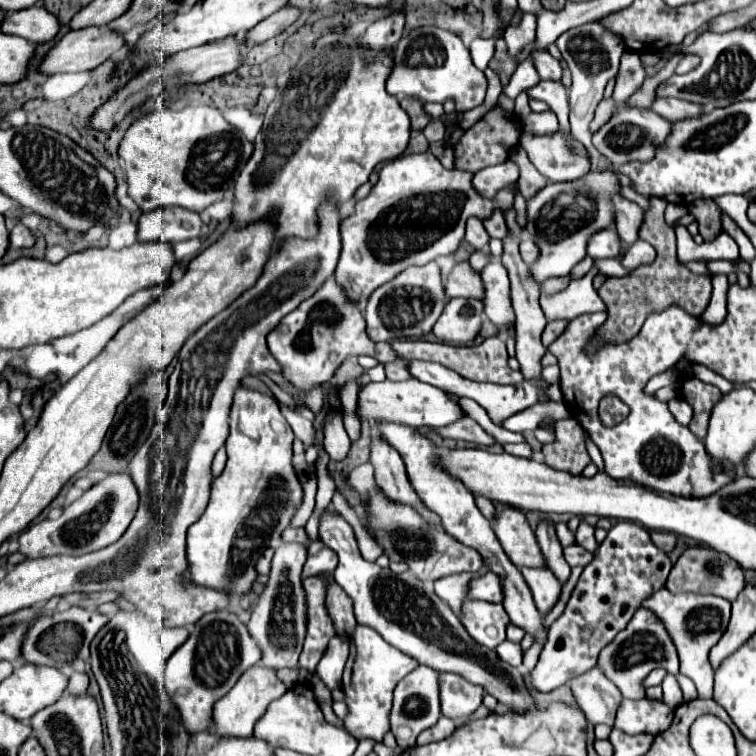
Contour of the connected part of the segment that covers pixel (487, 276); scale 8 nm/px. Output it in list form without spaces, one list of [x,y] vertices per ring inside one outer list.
[[[492,260],[482,268],[480,278],[484,284],[484,314],[490,318],[492,324],[502,326],[502,322],[506,322],[506,318],[512,316],[510,282],[506,268],[500,264],[500,260]]]

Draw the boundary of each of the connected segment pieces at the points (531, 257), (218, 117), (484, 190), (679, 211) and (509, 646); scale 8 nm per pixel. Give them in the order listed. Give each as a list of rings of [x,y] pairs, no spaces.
[[[524,240],[522,242],[522,248],[520,248],[520,254],[522,254],[522,260],[526,264],[532,264],[536,258],[538,258],[538,248],[534,246],[532,240]]]
[[[156,104],[150,114],[132,122],[118,148],[118,156],[124,160],[124,170],[128,176],[128,194],[144,212],[164,206],[180,206],[192,212],[202,212],[206,206],[222,200],[222,186],[236,180],[240,168],[250,160],[252,152],[254,144],[238,126],[230,124],[218,108],[188,106],[184,110],[172,110],[162,108],[160,104]]]
[[[508,160],[498,166],[484,168],[472,176],[472,188],[484,198],[494,198],[502,186],[508,186],[518,180],[518,166]]]
[[[668,204],[668,208],[666,208],[666,224],[668,224],[668,226],[674,226],[674,222],[680,220],[684,214],[688,214],[688,210],[686,210],[684,206]]]
[[[506,640],[506,642],[502,642],[502,644],[496,648],[496,652],[498,652],[498,656],[500,656],[504,662],[508,662],[510,666],[516,666],[516,668],[522,666],[522,646],[520,646],[520,644]]]

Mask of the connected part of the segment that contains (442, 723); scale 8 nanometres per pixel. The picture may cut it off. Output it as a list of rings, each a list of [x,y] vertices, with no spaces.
[[[440,716],[440,720],[438,720],[432,728],[424,730],[424,732],[418,736],[418,746],[444,740],[444,738],[448,738],[454,730],[456,730],[456,722],[450,720],[450,718],[446,718],[446,716]]]

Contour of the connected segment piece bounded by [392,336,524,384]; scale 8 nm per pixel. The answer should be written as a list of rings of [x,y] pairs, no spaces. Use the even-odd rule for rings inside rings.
[[[492,336],[484,340],[478,346],[452,346],[452,344],[442,344],[442,342],[426,342],[426,340],[398,340],[392,342],[394,350],[402,354],[402,358],[418,358],[418,360],[430,360],[430,362],[440,362],[446,368],[458,372],[464,378],[470,378],[474,382],[496,382],[496,384],[514,384],[522,382],[524,376],[522,372],[514,372],[508,366],[508,352],[506,344],[502,338]]]

